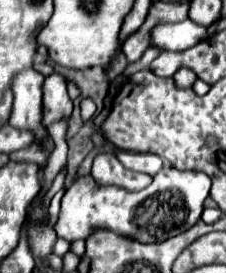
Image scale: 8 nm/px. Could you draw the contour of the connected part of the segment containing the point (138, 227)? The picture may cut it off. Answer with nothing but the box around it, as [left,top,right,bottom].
[55,164,209,244]

